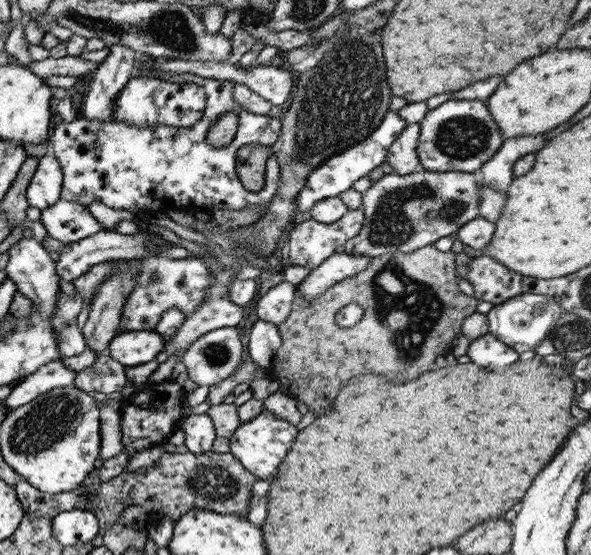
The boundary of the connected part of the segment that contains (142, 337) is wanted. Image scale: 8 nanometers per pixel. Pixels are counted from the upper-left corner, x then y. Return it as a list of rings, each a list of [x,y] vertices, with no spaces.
[[[154,330],[123,331],[109,343],[110,357],[124,367],[136,367],[156,360],[165,341]]]

